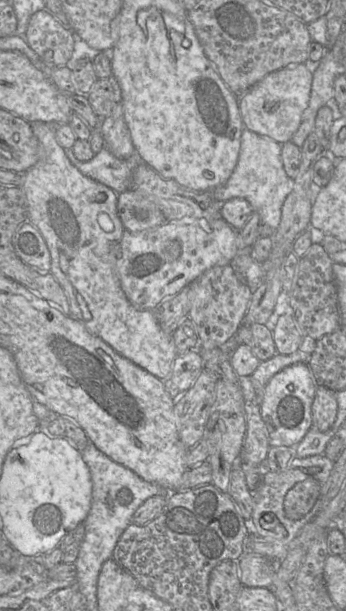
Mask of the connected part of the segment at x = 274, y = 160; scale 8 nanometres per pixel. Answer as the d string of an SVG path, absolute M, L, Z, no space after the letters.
M248 129L241 134L238 161L229 179L213 189L211 194L219 203L232 198L247 200L263 224L277 231L282 216L282 207L287 196L294 189L294 181L287 174L281 158L282 144Z

